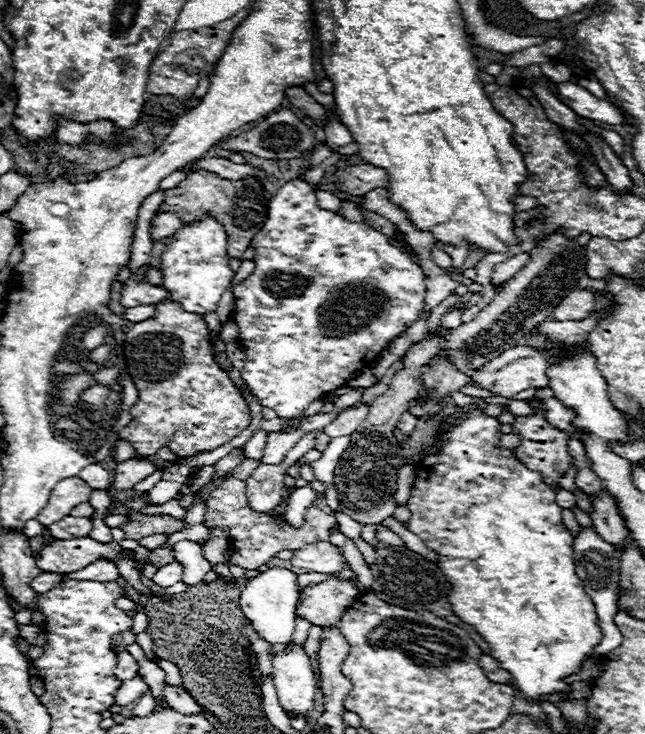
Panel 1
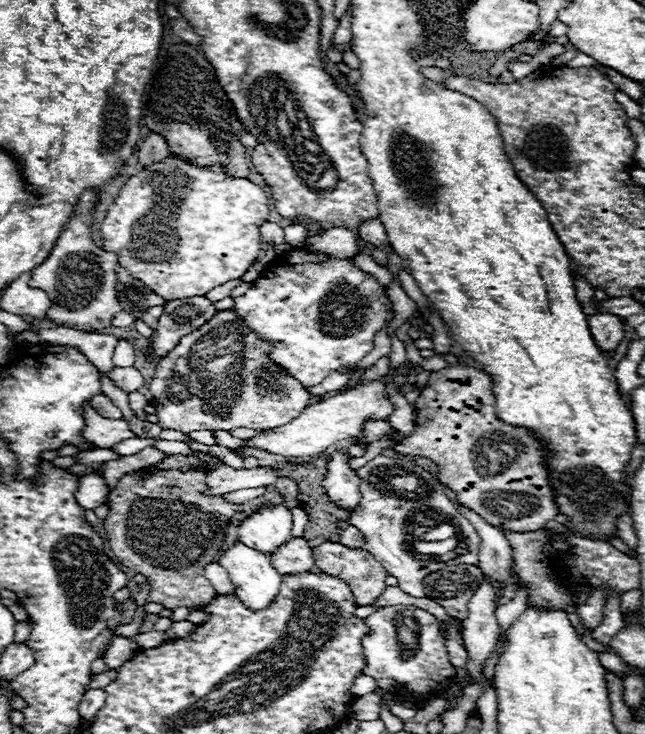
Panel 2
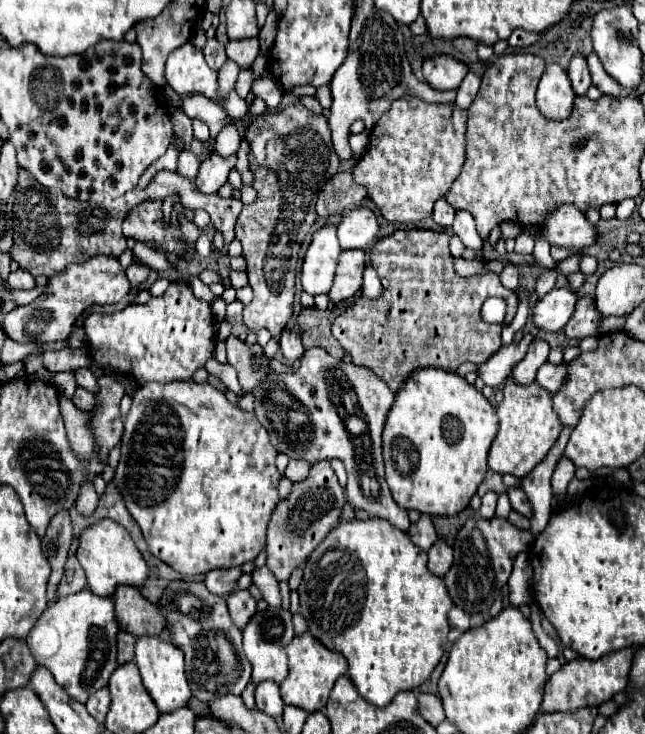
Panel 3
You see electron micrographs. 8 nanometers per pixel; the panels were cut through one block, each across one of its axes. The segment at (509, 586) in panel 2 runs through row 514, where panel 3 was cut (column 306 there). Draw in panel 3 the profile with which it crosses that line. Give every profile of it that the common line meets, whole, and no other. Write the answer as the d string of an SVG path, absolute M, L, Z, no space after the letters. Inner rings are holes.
M290 460L284 476L286 476L290 482L298 482L298 480L306 480L308 472L310 472L308 462L304 462L304 460Z

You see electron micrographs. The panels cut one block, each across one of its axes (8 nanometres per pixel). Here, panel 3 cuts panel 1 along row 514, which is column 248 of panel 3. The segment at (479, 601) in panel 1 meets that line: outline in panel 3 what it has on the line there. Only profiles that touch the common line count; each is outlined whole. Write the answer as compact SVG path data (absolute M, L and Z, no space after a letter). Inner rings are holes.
M174 380L174 382L166 382L166 384L146 384L142 388L136 390L136 394L132 396L132 410L124 420L124 436L122 436L122 458L120 464L116 468L116 476L114 476L114 484L118 486L118 490L124 496L126 508L132 514L132 518L138 522L144 540L150 546L150 552L160 558L162 562L166 562L168 566L172 566L176 572L180 574L188 574L188 576L198 576L198 574L206 574L210 570L216 568L230 568L230 566L242 566L248 560L254 560L266 546L266 526L268 520L280 500L278 496L278 482L280 482L280 472L276 470L276 448L270 444L268 432L258 424L256 414L254 412L246 412L240 410L238 406L230 404L226 400L226 396L216 390L214 386L210 386L208 382L204 384L196 384L194 380Z

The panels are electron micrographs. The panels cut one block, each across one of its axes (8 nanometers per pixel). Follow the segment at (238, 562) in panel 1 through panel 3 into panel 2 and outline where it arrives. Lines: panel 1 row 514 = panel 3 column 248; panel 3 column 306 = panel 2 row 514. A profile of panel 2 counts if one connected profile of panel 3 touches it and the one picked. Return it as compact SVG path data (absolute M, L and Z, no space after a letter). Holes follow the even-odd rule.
M160 472L142 482L136 478L136 474L126 474L108 496L110 514L104 528L110 548L124 566L148 578L148 602L162 604L164 608L186 606L190 610L202 610L204 604L214 598L214 588L202 576L202 570L208 562L218 560L224 548L224 526L238 510L234 504L226 504L222 496L200 496L204 490L204 480L206 474L202 472Z

